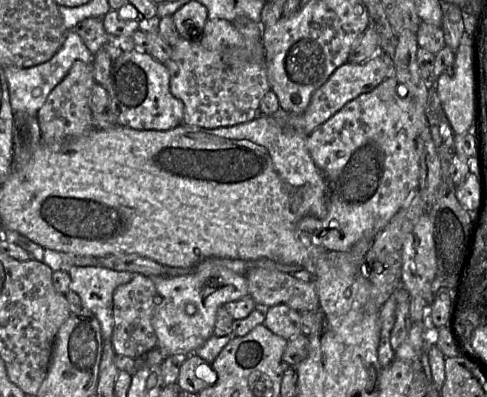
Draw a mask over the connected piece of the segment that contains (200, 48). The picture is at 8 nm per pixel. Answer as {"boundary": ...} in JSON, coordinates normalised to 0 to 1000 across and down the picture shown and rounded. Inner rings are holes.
{"boundary":[[[427,48],[405,96],[370,93],[353,118],[353,136],[339,166],[349,184],[353,239],[378,259],[376,312],[415,322],[470,320],[511,307],[536,290],[536,252],[556,227],[546,156],[480,174],[456,149],[468,118],[495,113],[499,101],[476,55]]]}

